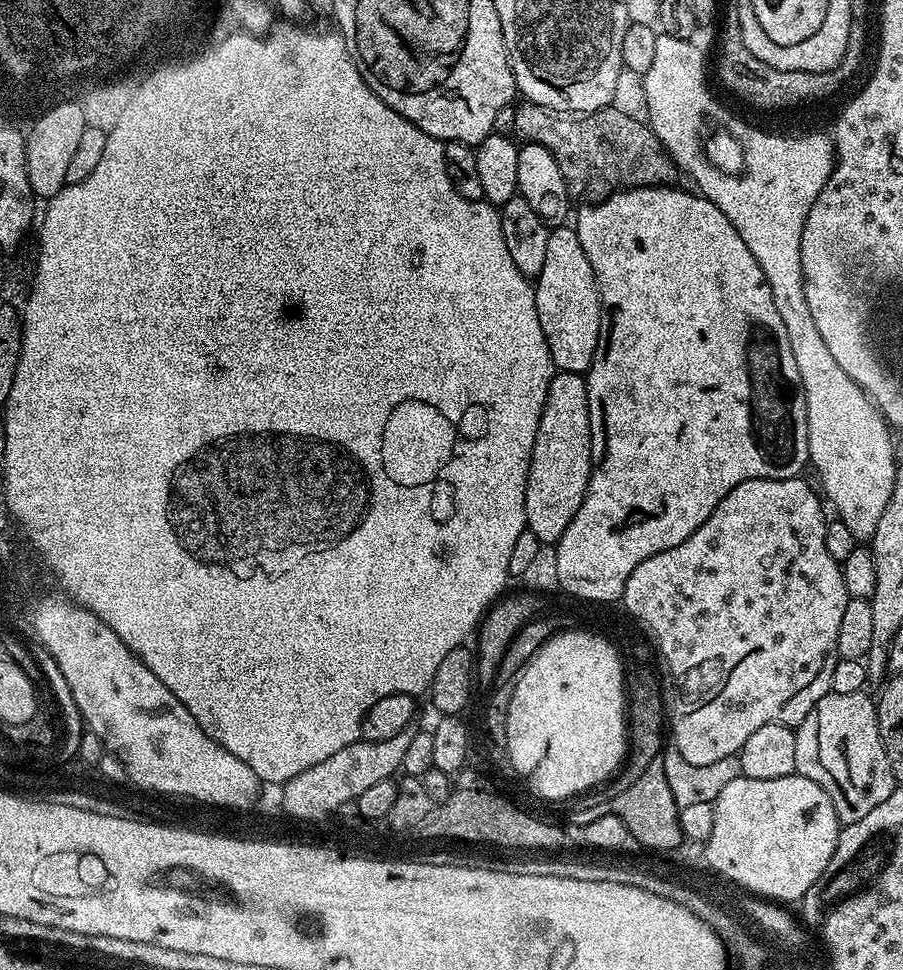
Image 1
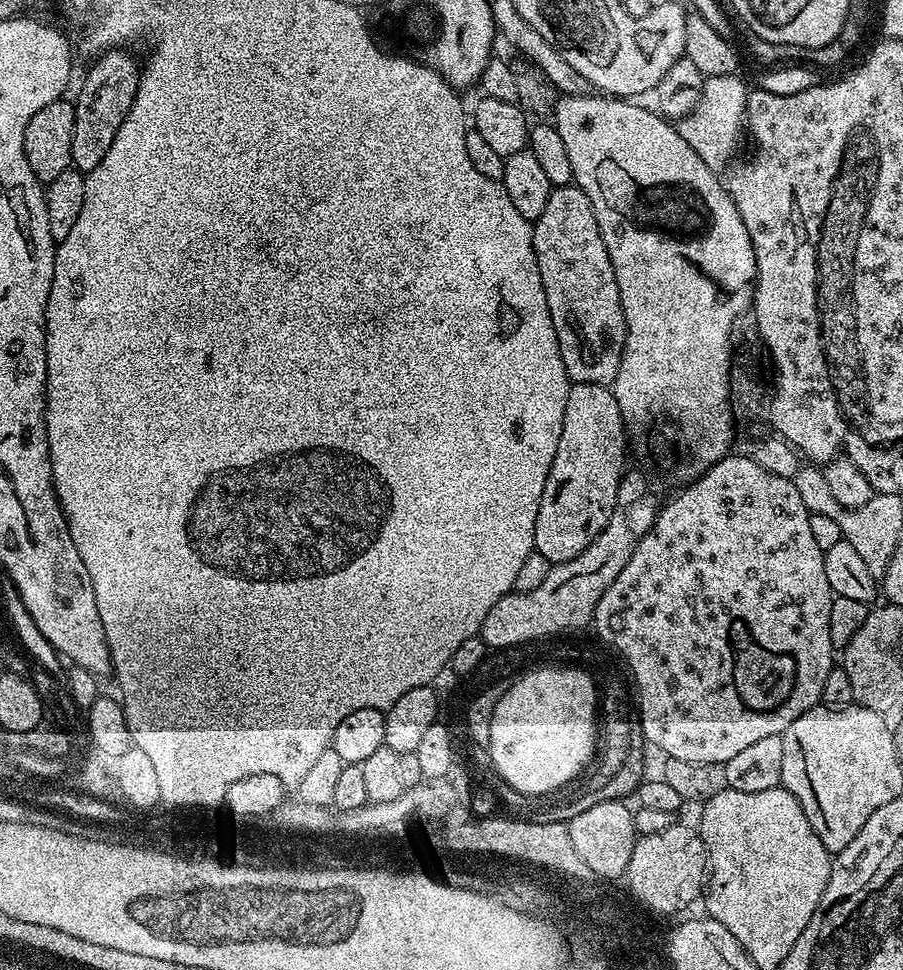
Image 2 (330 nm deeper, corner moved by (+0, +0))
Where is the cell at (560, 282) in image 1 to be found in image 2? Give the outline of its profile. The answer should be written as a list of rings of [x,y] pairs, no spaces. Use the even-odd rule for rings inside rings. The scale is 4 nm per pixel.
[[[575,186],[553,187],[546,202],[546,210],[542,210],[540,217],[533,223],[532,241],[538,274],[542,278],[542,290],[546,294],[546,306],[554,322],[558,350],[562,354],[569,381],[577,384],[611,385],[612,379],[618,374],[628,331],[622,314],[622,302],[618,298],[614,268],[610,266],[610,254],[606,254],[606,246],[598,234],[598,222],[594,222],[590,198],[586,198],[584,191]]]

